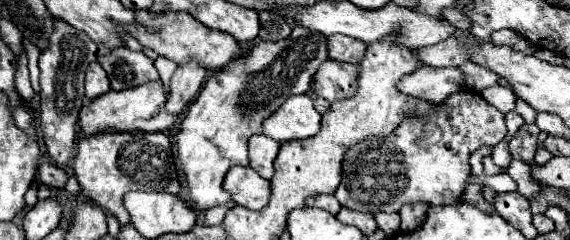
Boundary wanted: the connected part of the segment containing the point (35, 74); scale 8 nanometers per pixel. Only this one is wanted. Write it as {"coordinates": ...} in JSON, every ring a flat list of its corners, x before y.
{"coordinates":[[25,41,23,45,25,45,25,55,27,55,27,59,29,59,31,85,33,85,35,93,39,93,39,91,41,91,41,87,39,87,39,67,37,67,37,57,39,57,39,49,37,49,37,45,31,45,29,41]]}

